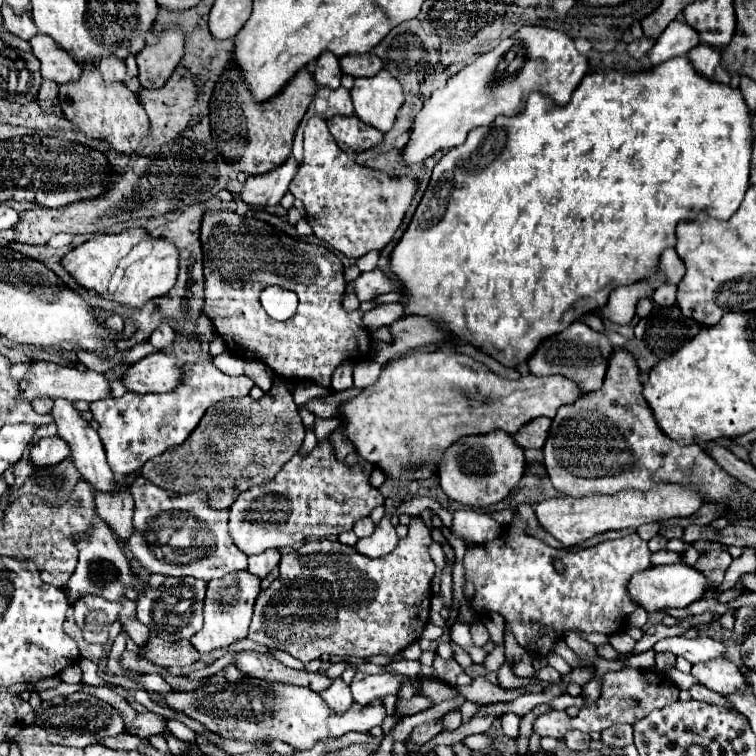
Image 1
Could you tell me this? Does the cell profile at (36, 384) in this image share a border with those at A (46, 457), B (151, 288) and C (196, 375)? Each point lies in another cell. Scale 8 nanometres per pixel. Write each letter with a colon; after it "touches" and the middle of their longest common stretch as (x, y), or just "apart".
A: apart
B: apart
C: touches (100, 399)

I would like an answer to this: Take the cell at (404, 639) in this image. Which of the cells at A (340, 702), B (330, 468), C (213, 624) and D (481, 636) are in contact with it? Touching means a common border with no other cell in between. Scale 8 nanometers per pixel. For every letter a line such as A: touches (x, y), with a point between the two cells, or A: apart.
A: apart
B: touches (321, 539)
C: touches (252, 613)
D: apart

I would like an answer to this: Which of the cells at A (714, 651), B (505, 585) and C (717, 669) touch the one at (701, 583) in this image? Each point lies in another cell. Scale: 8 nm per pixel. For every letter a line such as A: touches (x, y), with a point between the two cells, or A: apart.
A: apart
B: touches (629, 582)
C: apart

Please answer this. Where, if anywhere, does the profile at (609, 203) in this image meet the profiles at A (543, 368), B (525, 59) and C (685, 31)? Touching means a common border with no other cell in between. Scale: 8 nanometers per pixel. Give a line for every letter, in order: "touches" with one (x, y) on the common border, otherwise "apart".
A: touches (550, 335)
B: touches (523, 108)
C: touches (667, 59)

